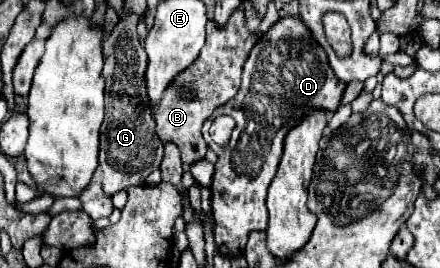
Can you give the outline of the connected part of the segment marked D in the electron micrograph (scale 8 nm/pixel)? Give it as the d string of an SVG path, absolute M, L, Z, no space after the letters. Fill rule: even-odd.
M299 16L279 18L259 36L243 66L243 82L237 96L219 106L203 124L203 138L217 154L211 182L211 212L219 252L243 252L249 232L267 228L265 196L277 172L287 132L313 110L335 112L345 88L347 84L335 76L325 50L313 40ZM221 114L229 114L237 122L227 146L217 146L209 136L211 120Z

